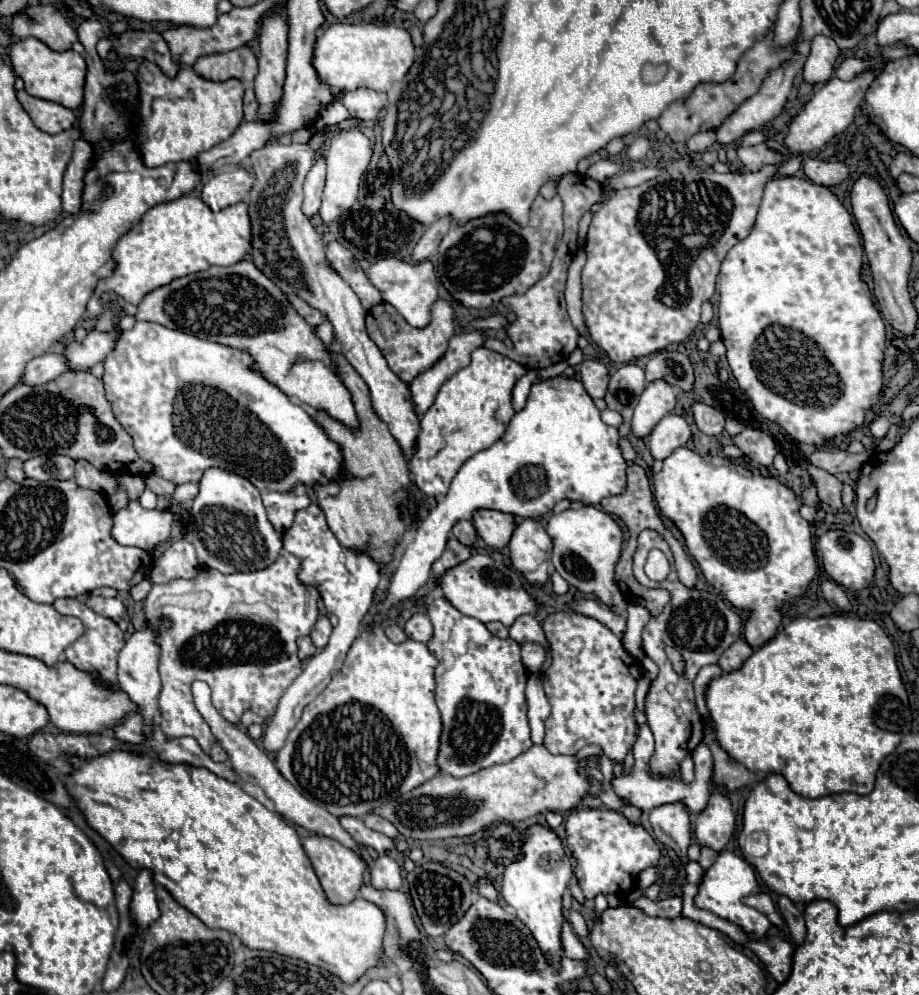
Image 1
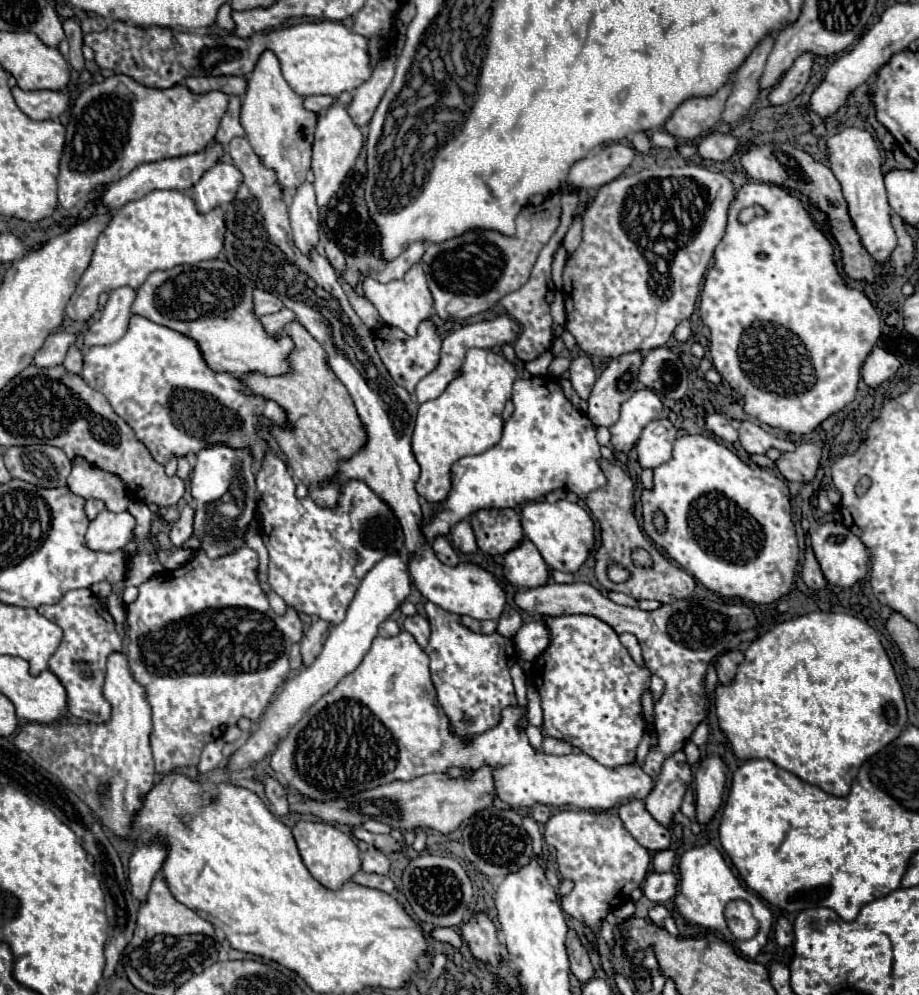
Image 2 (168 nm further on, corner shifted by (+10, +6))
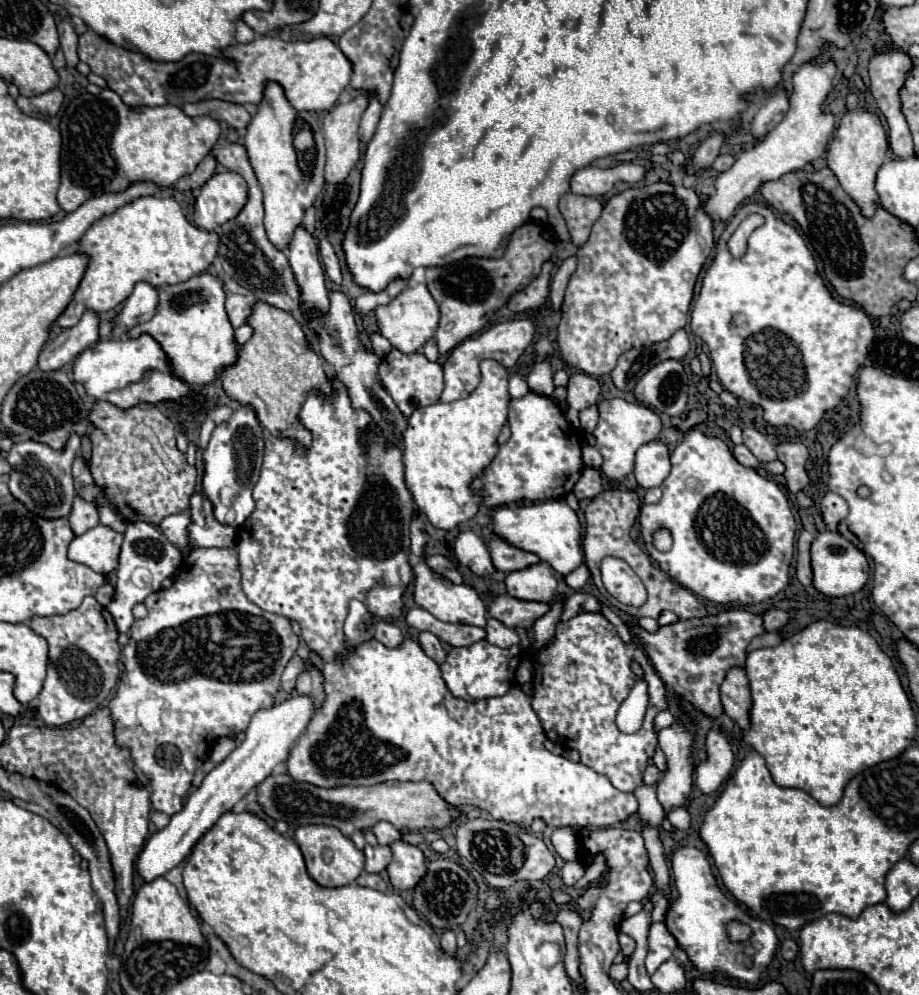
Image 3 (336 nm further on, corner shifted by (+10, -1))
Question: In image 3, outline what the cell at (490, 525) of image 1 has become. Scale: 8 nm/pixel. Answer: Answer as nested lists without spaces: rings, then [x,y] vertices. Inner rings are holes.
[[[490,529],[484,531],[484,539],[488,543],[488,551],[492,555],[492,563],[502,573],[512,573],[518,569],[526,569],[530,565],[536,565],[540,559],[532,553],[526,553],[522,549],[516,549],[508,545],[506,541],[498,539]]]

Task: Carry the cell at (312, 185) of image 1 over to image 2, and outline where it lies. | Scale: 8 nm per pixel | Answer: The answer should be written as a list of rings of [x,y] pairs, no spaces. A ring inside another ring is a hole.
[[[302,182],[296,188],[292,204],[288,204],[288,214],[292,222],[294,244],[308,254],[318,244],[318,206],[314,198],[314,186]]]

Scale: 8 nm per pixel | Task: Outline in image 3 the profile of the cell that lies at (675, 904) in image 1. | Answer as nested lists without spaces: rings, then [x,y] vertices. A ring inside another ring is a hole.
[[[654,923],[648,939],[650,939],[650,951],[648,951],[648,957],[646,957],[646,969],[652,975],[660,967],[660,963],[664,963],[666,959],[672,957],[676,941],[674,941],[674,937],[670,935],[670,931],[666,929],[664,923]]]

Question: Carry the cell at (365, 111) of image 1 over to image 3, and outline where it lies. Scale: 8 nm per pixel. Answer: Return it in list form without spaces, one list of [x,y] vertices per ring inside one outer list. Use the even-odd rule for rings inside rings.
[[[370,95],[370,105],[364,111],[362,121],[360,121],[360,141],[362,143],[368,143],[372,139],[372,135],[376,131],[376,125],[380,121],[380,113],[382,113],[382,105],[378,103],[378,97]]]

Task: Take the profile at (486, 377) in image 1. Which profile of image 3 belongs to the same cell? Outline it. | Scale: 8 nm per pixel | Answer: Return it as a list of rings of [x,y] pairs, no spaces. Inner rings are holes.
[[[482,361],[482,379],[480,385],[466,399],[458,399],[452,403],[436,403],[428,407],[420,407],[408,419],[408,427],[404,431],[404,479],[414,497],[414,503],[428,521],[444,531],[458,527],[460,523],[472,519],[478,513],[482,497],[472,489],[472,481],[484,473],[490,461],[498,453],[498,435],[508,417],[508,371],[496,361]]]

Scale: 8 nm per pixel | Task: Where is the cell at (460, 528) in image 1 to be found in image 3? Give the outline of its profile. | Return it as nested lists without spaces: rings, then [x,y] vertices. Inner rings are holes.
[[[462,531],[454,543],[454,553],[460,565],[470,567],[478,577],[490,577],[494,573],[492,557],[488,553],[486,543],[472,531]]]

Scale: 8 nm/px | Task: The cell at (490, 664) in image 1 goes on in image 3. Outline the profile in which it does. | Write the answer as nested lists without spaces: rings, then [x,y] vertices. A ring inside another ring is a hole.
[[[484,639],[470,647],[454,647],[448,651],[446,661],[440,665],[442,677],[452,691],[454,697],[460,699],[484,699],[504,695],[514,683],[514,669],[520,663],[520,647],[500,649],[496,645],[486,643]]]

